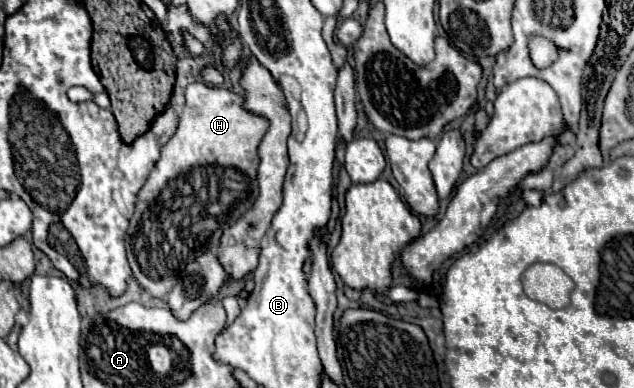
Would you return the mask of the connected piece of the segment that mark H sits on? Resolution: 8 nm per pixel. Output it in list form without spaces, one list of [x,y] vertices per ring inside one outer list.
[[[192,83],[186,89],[186,105],[180,115],[178,129],[174,137],[162,147],[162,155],[146,179],[144,187],[136,199],[136,211],[130,219],[130,227],[126,233],[126,253],[132,267],[132,275],[142,287],[144,293],[164,299],[166,293],[182,277],[182,271],[190,261],[196,259],[198,253],[208,249],[210,237],[216,231],[224,231],[234,225],[242,211],[254,203],[258,195],[258,143],[262,141],[268,129],[268,121],[258,117],[246,109],[242,109],[242,97],[224,89],[210,87],[204,83]]]

